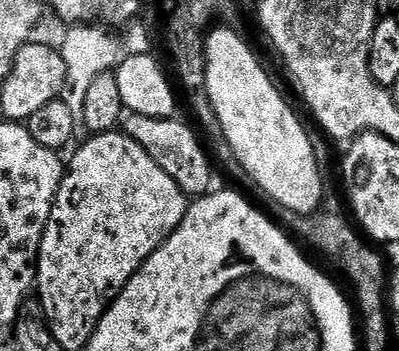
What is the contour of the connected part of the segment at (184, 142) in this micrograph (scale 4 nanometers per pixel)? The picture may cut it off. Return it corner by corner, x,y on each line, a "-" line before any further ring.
126,112
123,117
123,132
135,139
135,143
139,143
139,147
143,147
143,151
147,151
147,155
151,155
151,159
155,159
155,163
159,163
159,167
163,167
163,171
167,171
171,179
175,179
177,186
185,192
186,198
204,197
210,192
209,184
213,181
213,173
209,170
209,157
205,154
196,131
177,120
173,117
147,117

